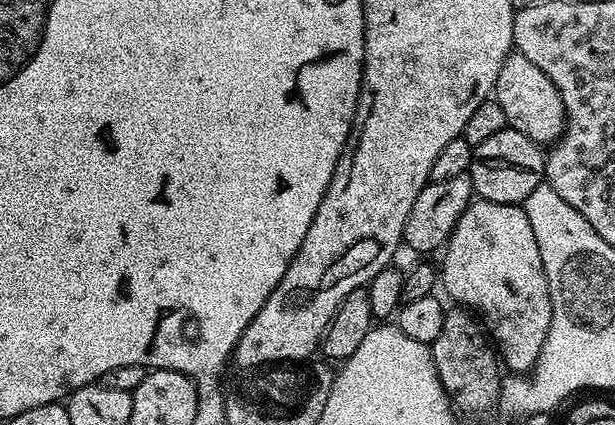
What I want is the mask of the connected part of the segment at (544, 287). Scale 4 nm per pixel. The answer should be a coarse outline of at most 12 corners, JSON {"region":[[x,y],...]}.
{"region":[[472,201],[441,286],[534,371],[551,293],[522,205]]}

